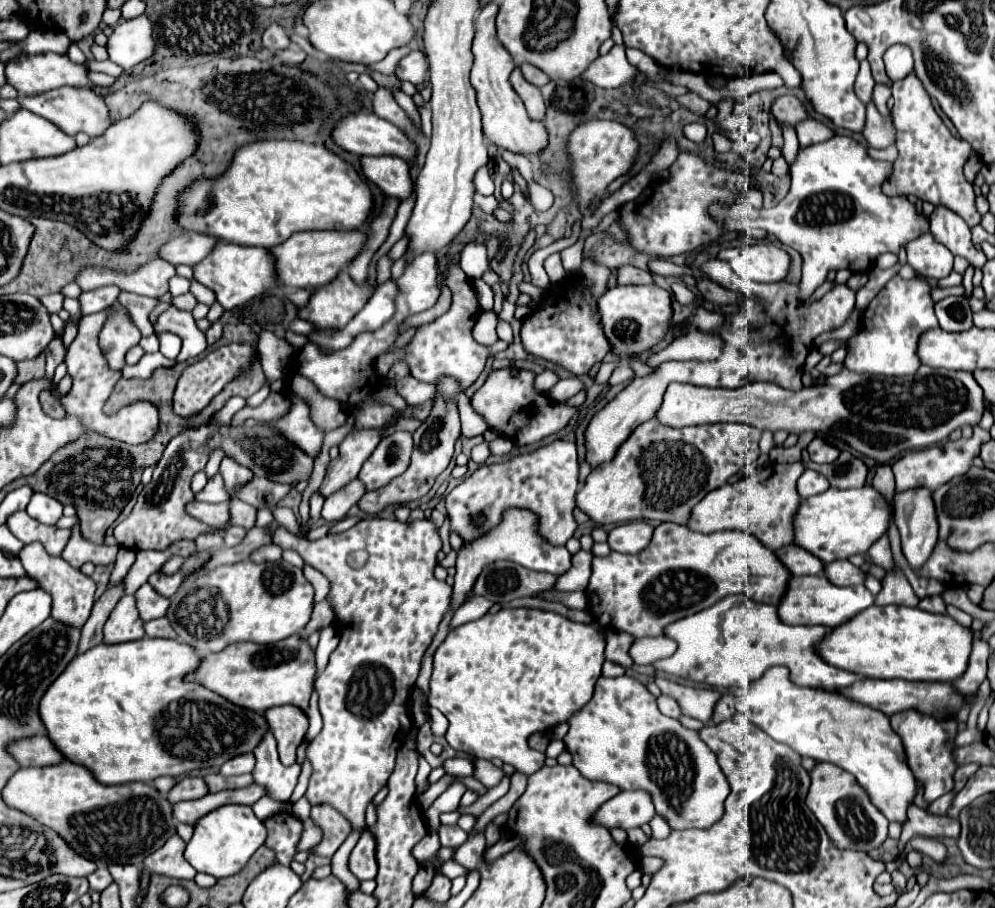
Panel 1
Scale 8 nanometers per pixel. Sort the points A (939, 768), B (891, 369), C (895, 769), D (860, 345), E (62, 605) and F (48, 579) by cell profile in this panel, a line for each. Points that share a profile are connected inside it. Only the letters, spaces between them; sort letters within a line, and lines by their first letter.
A
B D
C
E F

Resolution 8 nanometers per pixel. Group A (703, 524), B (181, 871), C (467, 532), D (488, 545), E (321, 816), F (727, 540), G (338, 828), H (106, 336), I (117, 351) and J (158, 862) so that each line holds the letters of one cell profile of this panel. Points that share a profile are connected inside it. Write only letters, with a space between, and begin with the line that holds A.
A
B J
C
D
E G
F
H I

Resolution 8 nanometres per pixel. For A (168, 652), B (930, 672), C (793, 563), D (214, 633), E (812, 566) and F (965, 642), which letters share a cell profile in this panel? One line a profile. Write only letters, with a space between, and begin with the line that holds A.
A
B F
C E
D

